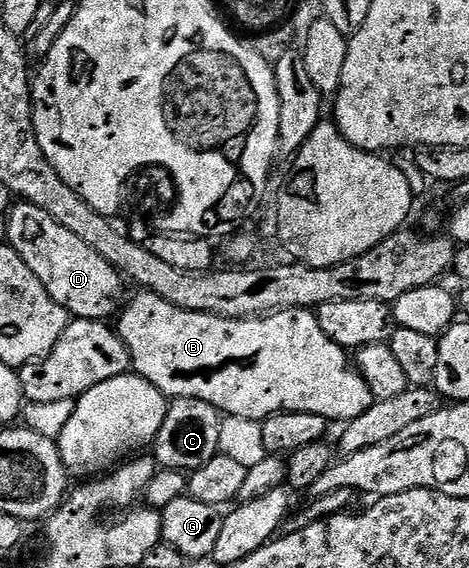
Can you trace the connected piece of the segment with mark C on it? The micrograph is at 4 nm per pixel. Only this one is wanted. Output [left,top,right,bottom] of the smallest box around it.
[152,398,223,472]

